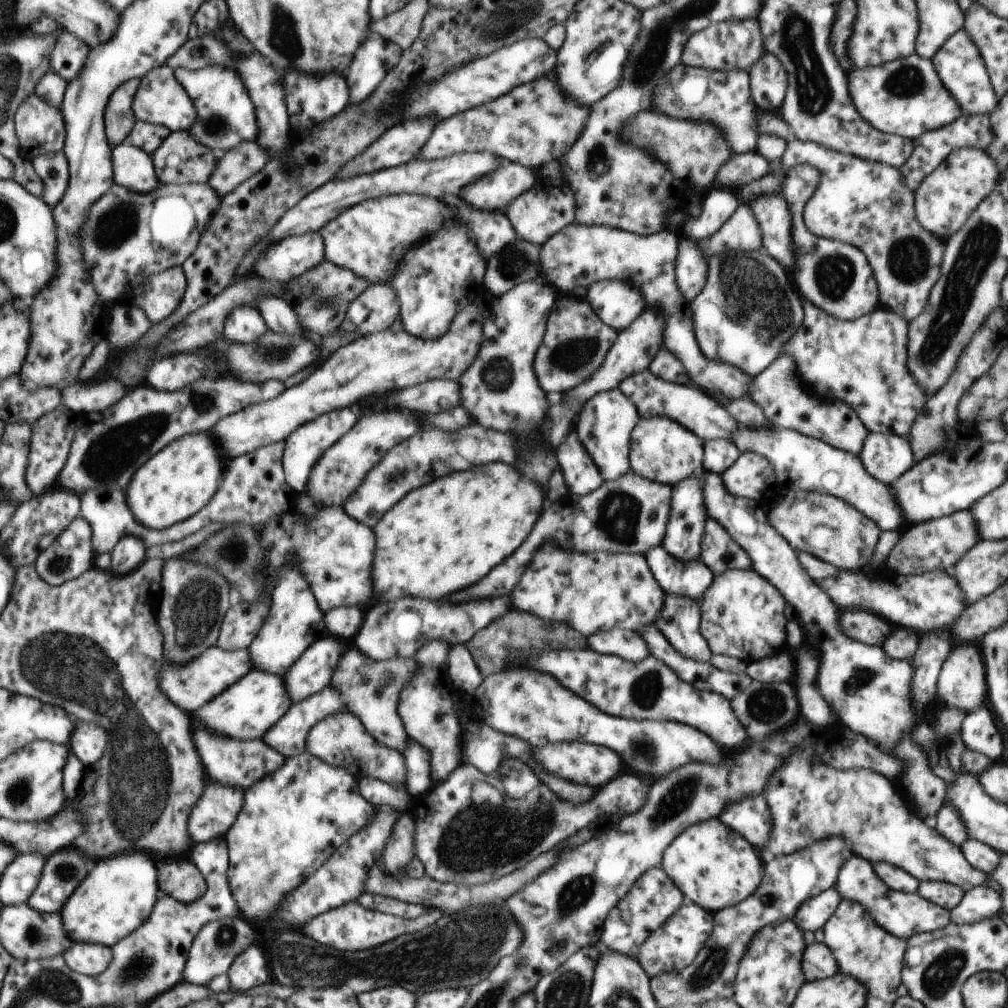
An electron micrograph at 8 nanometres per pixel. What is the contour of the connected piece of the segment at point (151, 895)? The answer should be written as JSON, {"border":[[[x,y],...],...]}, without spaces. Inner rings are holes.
{"border":[[[122,853],[96,862],[84,886],[72,893],[72,902],[60,909],[64,930],[76,943],[96,943],[113,947],[130,936],[151,916],[156,904],[159,876],[152,860],[142,854]]]}

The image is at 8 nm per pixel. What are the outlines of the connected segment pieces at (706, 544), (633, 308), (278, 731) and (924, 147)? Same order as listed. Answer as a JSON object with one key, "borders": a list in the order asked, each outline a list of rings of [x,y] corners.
{"borders":[[[[710,516],[704,525],[700,560],[714,575],[730,569],[750,569],[752,561],[747,552],[730,536],[730,533]]],[[[606,279],[592,284],[588,302],[596,316],[618,332],[628,328],[646,308],[642,291],[622,280]]],[[[328,686],[320,694],[292,704],[290,710],[261,739],[285,757],[302,754],[306,752],[304,746],[307,746],[310,726],[320,722],[320,718],[344,710],[340,694]]],[[[960,115],[954,122],[934,130],[927,130],[913,140],[913,151],[899,171],[904,184],[916,192],[920,183],[942,162],[952,150],[962,147],[984,149],[991,143],[992,131],[988,115]]]]}

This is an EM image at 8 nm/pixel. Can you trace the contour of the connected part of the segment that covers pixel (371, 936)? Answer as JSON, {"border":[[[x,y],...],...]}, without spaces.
{"border":[[[354,901],[315,916],[299,930],[309,939],[330,949],[340,952],[356,952],[383,945],[403,934],[421,931],[427,926],[433,925],[444,915],[446,914],[442,909],[432,907],[427,908],[424,912],[419,912],[415,919],[403,919],[380,911],[365,909],[359,901]]]}

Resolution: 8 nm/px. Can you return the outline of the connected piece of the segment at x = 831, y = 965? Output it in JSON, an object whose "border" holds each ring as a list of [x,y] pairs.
{"border":[[[823,942],[809,944],[804,949],[801,965],[808,982],[828,978],[838,972],[838,964],[832,951]]]}

